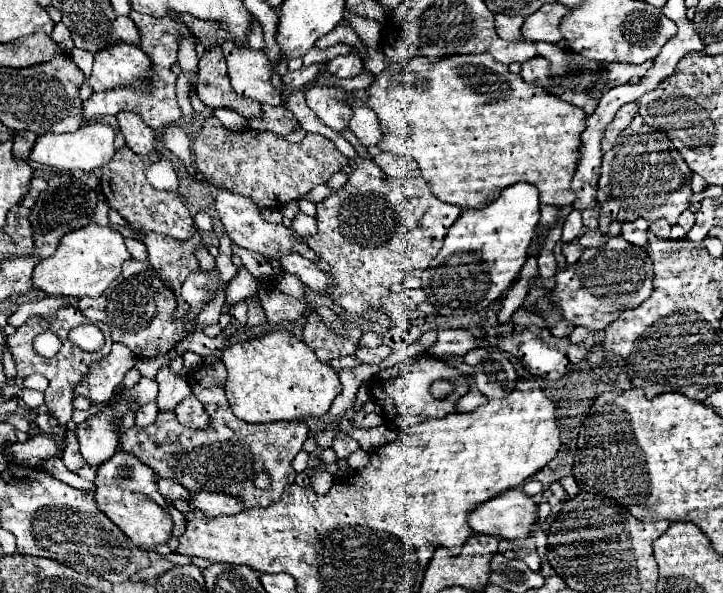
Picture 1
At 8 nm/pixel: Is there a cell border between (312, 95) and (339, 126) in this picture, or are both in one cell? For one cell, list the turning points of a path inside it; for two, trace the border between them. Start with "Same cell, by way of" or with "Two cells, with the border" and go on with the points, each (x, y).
Same cell, by way of (323, 100), (325, 115)

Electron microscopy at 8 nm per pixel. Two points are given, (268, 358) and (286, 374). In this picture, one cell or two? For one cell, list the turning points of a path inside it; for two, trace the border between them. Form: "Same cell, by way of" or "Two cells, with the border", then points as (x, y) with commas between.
Same cell, by way of (279, 364)

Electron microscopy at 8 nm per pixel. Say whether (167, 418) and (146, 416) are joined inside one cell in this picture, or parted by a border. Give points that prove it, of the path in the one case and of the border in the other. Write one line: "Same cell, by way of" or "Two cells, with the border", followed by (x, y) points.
Two cells, with the border (135, 427), (140, 429), (148, 428), (149, 426), (151, 426), (151, 424), (153, 424), (153, 422), (155, 422), (159, 412)

